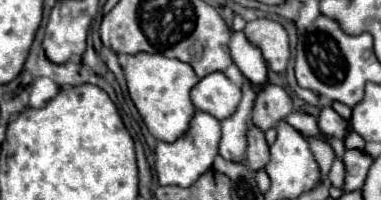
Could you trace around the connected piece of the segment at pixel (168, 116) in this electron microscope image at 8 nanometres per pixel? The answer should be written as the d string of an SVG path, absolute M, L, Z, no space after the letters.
M137 53L127 57L125 79L129 87L129 95L139 109L139 115L147 123L149 133L165 143L173 143L187 135L187 127L195 117L197 109L191 101L191 89L199 83L199 77L191 69L191 65L181 63L179 59L169 59L163 55L147 55Z

